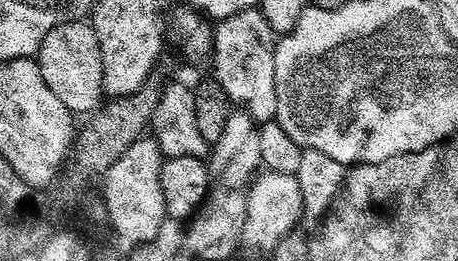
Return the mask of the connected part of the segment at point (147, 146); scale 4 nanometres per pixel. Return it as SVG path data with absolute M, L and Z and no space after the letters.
M144 136L129 144L125 152L105 172L101 179L101 197L107 209L110 229L115 229L127 244L153 240L163 222L168 221L165 192L161 190L161 168L165 156L160 152L154 137Z

